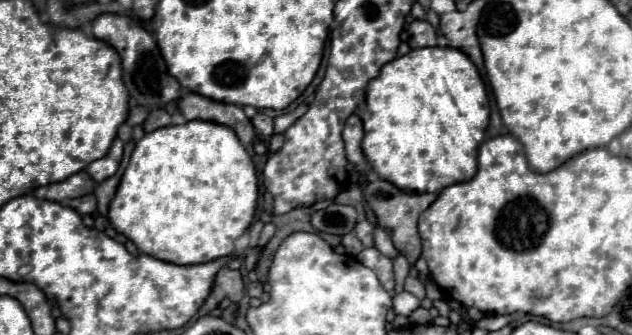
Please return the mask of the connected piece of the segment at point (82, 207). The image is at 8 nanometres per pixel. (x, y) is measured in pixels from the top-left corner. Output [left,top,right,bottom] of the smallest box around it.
[69,194,97,214]

